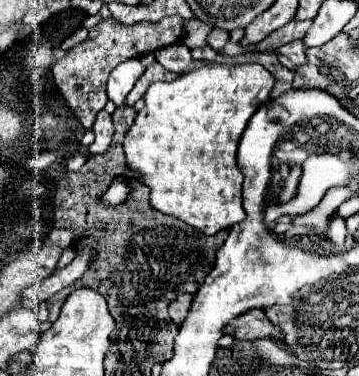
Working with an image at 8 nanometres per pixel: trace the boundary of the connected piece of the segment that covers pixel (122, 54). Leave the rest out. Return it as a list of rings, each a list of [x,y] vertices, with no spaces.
[[[167,16],[167,18],[161,18],[159,22],[137,22],[137,24],[129,24],[129,26],[121,24],[113,18],[101,20],[97,26],[93,26],[89,30],[89,38],[85,42],[81,42],[73,50],[69,50],[61,62],[53,64],[53,68],[51,68],[53,80],[85,128],[93,126],[95,116],[99,114],[99,110],[105,108],[105,104],[109,100],[105,84],[107,84],[107,78],[113,72],[113,68],[129,58],[137,58],[137,56],[143,56],[157,48],[179,42],[183,36],[181,26],[183,26],[183,20],[179,16]]]

